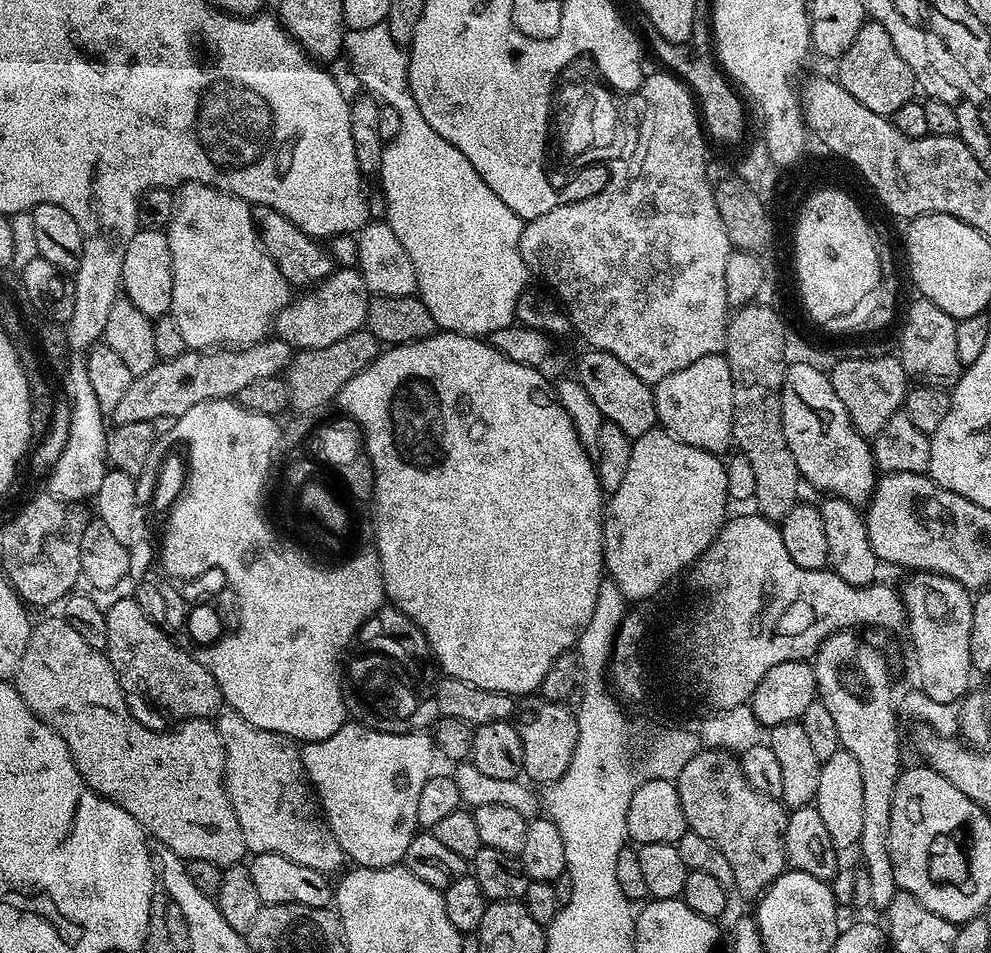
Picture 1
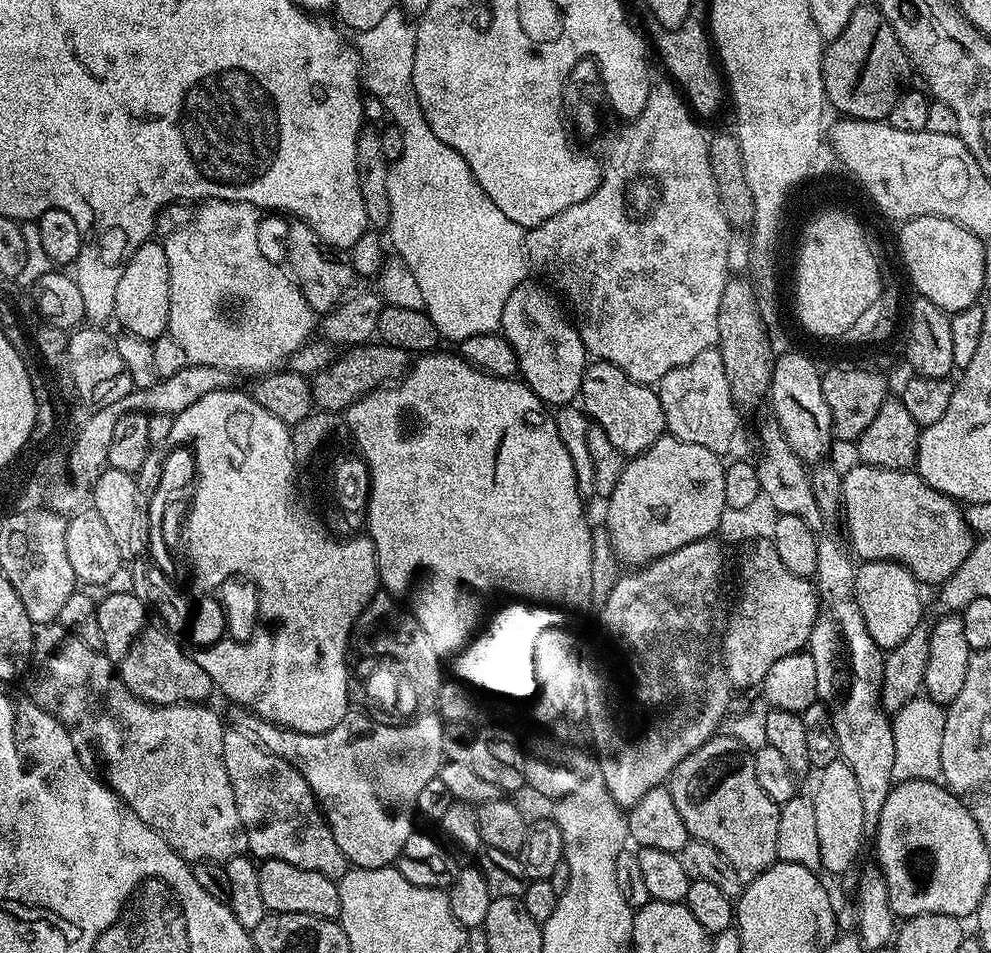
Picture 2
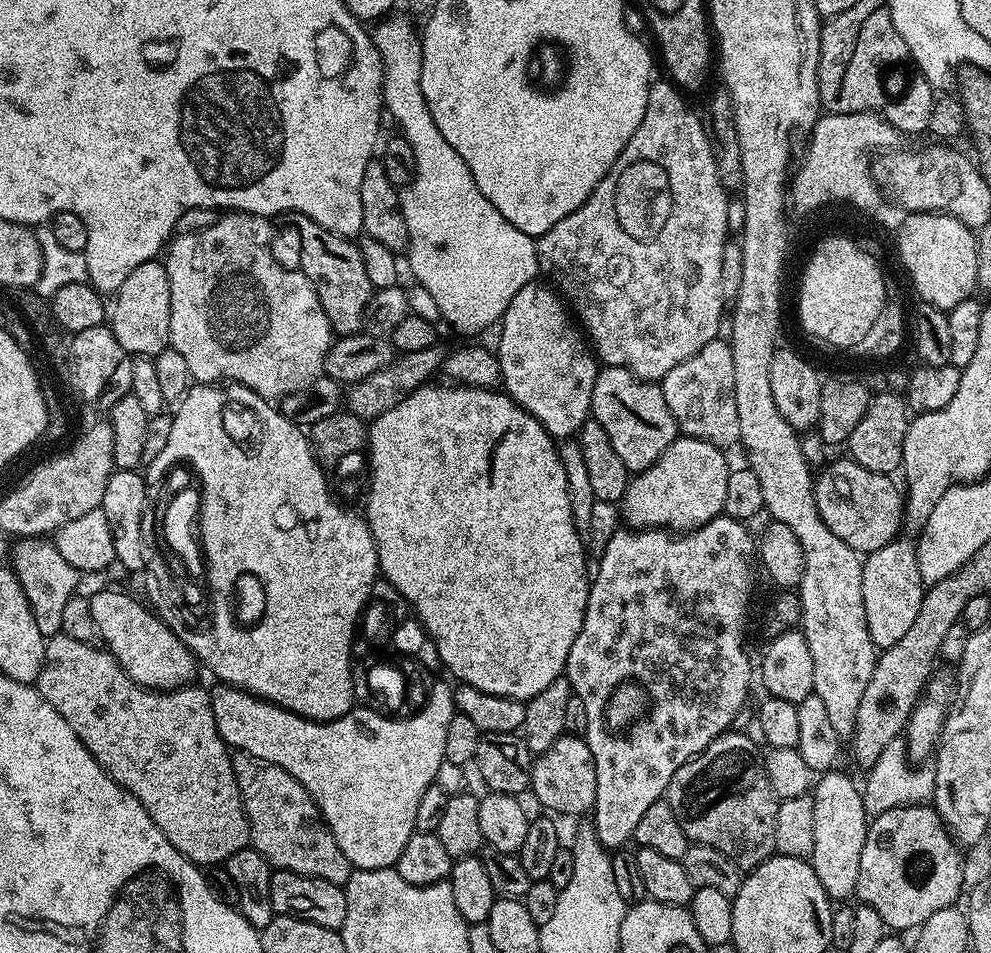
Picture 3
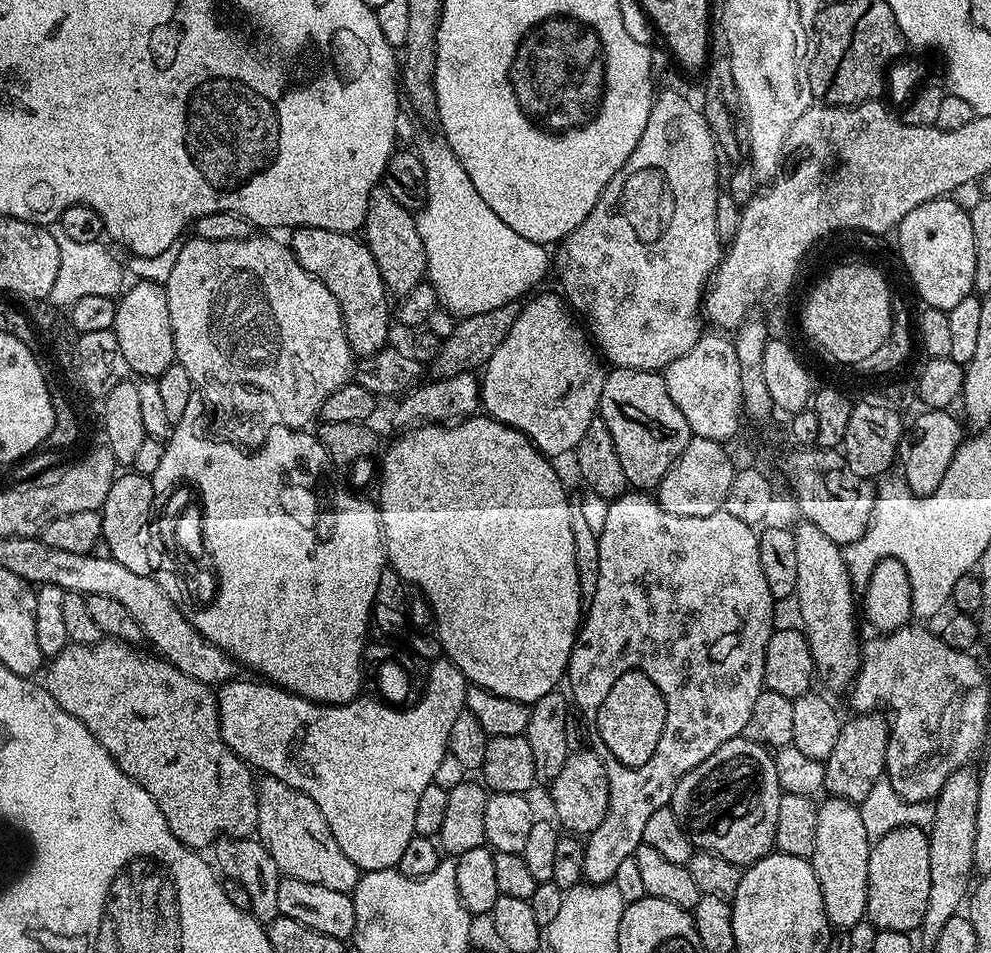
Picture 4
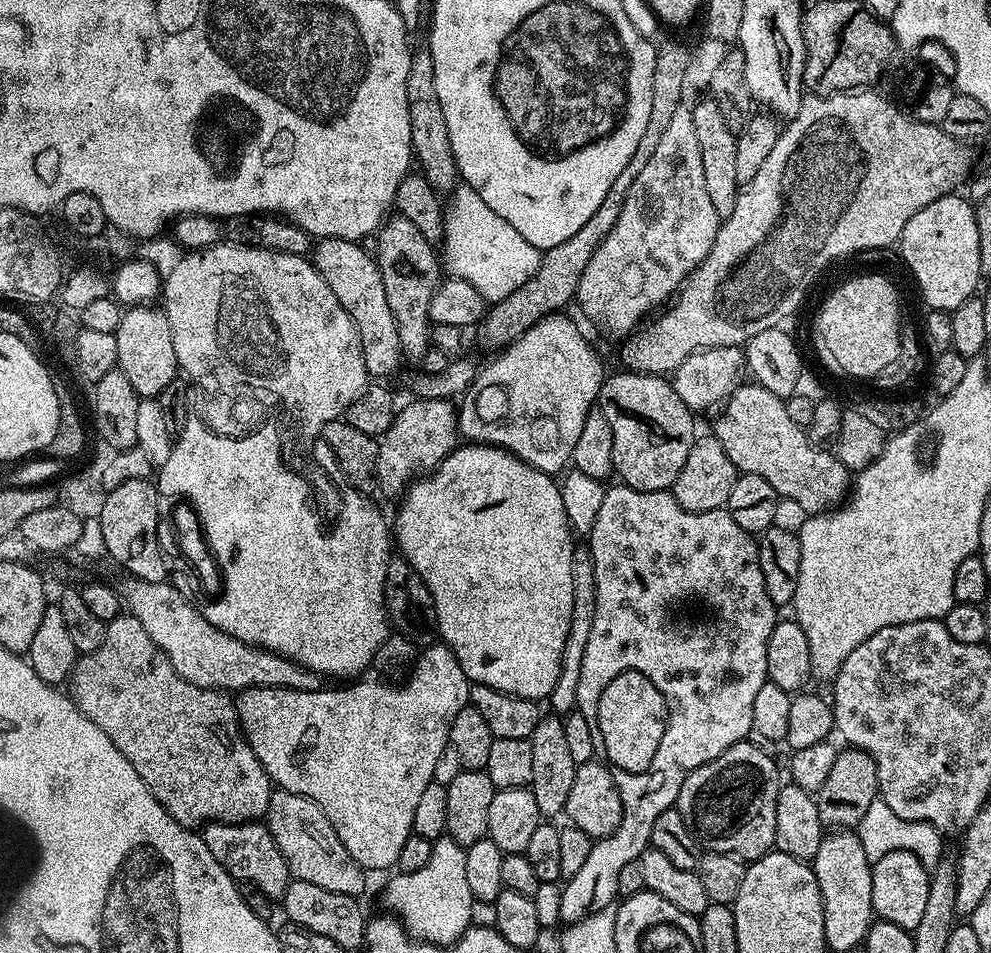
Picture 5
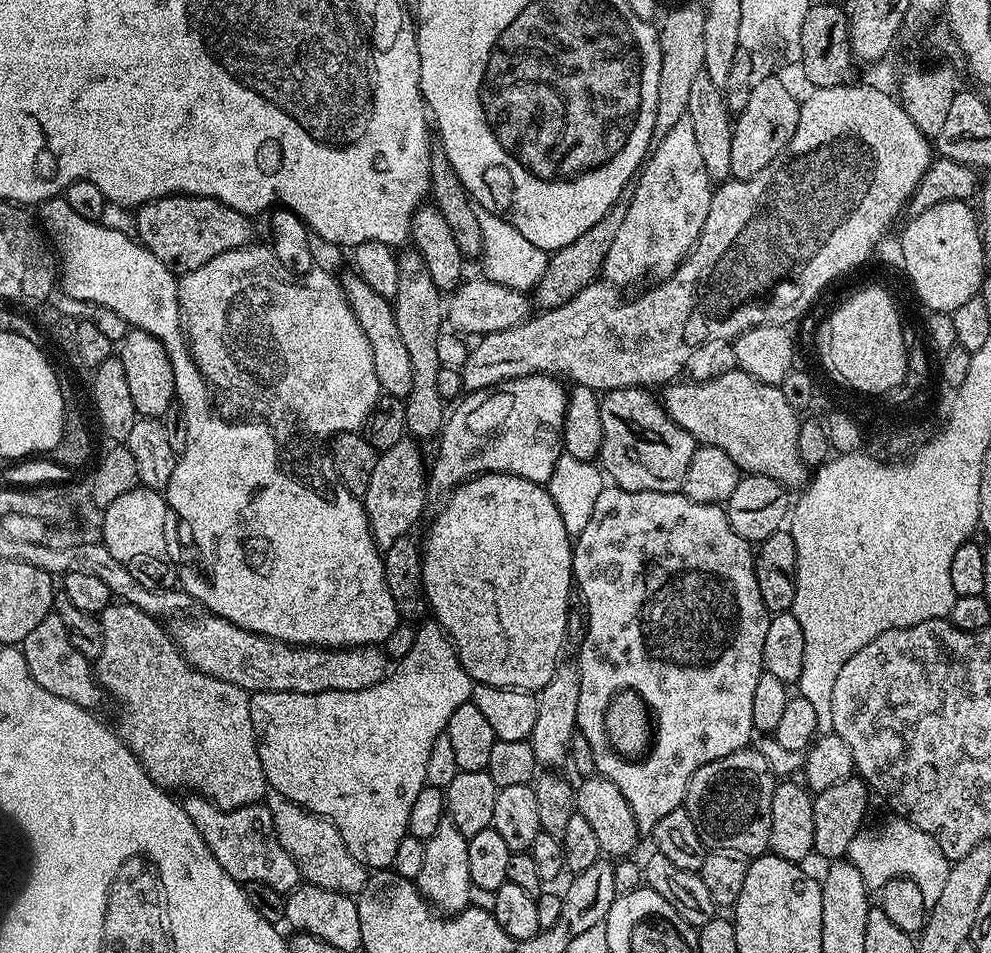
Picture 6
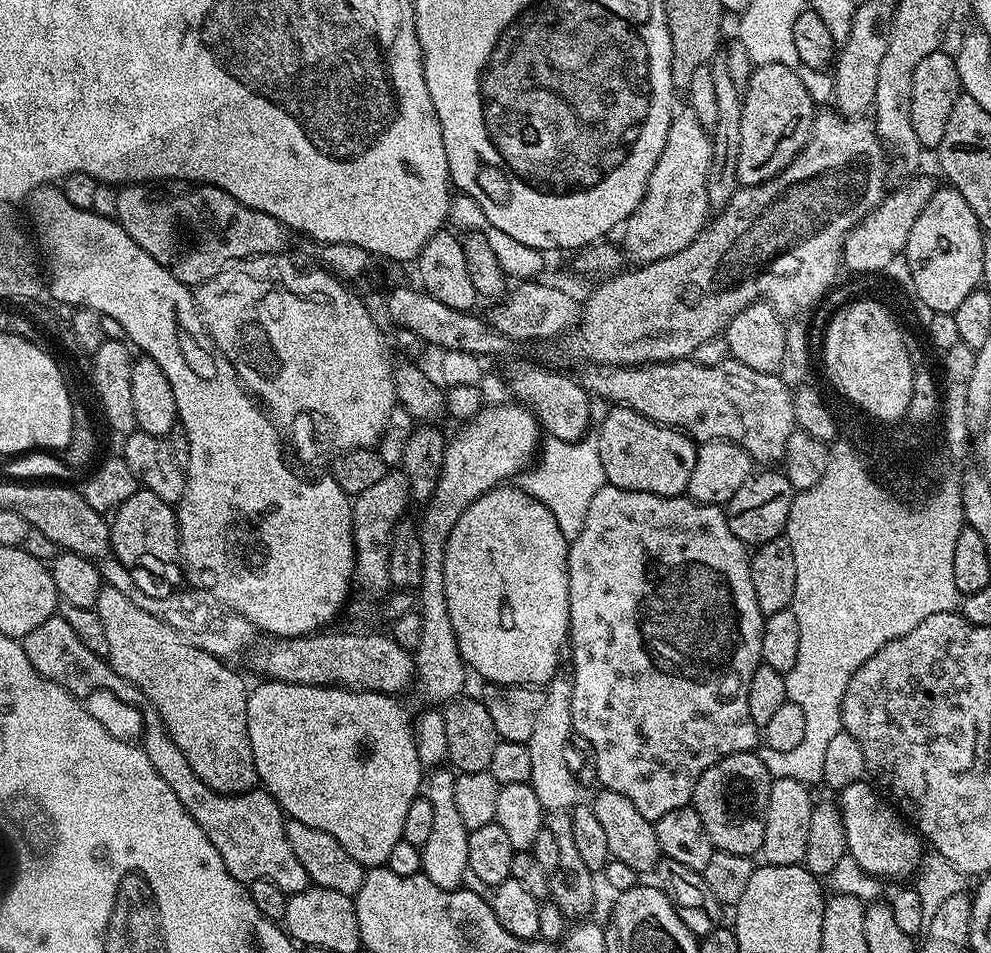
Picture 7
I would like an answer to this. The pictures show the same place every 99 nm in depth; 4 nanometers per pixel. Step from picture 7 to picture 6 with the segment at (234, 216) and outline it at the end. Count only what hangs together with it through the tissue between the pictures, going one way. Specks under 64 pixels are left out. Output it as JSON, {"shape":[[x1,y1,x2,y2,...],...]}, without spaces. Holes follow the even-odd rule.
{"shape":[[163,196,157,200,151,200,135,209,136,232,141,244,148,248,158,262,162,262,174,274,183,274,190,270,198,270,198,266,206,266,210,258,218,254,226,254,235,248,242,248,253,243,252,224,245,213,234,210,214,198,205,196]]}

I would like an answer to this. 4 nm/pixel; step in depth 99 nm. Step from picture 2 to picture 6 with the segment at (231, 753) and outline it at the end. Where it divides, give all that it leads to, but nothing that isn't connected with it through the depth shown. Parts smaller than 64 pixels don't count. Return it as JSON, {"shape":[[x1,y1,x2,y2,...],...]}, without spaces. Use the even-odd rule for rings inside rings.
{"shape":[[280,802,272,808,272,825,276,831,278,842,290,858,294,858,294,866,298,866,301,881,322,886,326,890,358,894,366,886,370,875,350,850,346,850,346,842,342,842,342,834,324,816,309,812,307,808,297,804]]}

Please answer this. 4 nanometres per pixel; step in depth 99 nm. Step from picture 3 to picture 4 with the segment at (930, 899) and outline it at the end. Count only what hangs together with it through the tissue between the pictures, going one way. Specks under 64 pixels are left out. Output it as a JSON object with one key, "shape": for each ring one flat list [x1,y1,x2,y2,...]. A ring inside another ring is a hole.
{"shape":[[899,831,877,839,868,854,867,919,885,932,915,933,926,914,928,901,928,845,900,840]]}

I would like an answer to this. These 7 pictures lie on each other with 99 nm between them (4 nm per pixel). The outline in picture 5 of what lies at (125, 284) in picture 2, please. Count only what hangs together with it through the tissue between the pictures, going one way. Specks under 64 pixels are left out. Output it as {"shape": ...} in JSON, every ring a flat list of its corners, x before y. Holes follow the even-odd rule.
{"shape":[[132,306,125,311,116,331,118,342,118,366,130,386,134,386,141,398,159,398,162,390,178,378,180,363,174,354,174,334,170,334,170,322,166,314,156,306]]}

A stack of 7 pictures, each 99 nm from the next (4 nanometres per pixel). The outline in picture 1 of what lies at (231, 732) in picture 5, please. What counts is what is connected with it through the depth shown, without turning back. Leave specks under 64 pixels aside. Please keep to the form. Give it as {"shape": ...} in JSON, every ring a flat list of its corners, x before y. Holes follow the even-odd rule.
{"shape":[[60,614,41,624,33,623,26,654,22,654,22,662,18,662,14,687,28,709,66,742,74,766,84,781,102,798,122,806,153,841,163,844,185,862,202,859,226,869,245,859,248,847,242,838,242,826,238,826,238,818,224,788,224,743,211,719,186,720,169,732,147,728,132,713,129,697,120,687,107,655,90,646]]}

